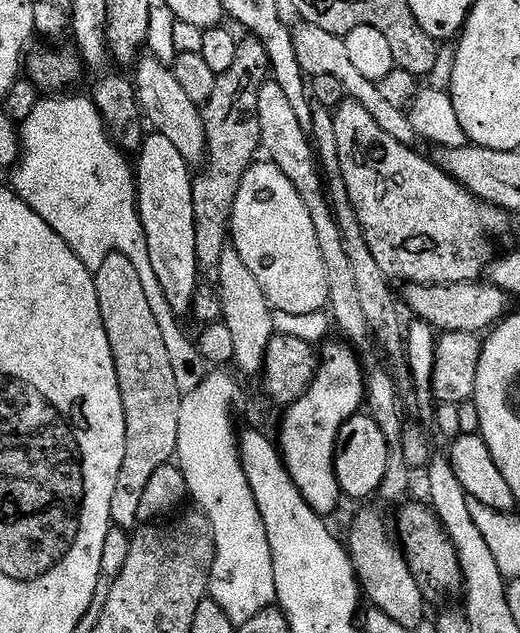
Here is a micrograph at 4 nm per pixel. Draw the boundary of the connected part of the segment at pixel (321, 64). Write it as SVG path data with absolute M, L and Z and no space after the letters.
M304 22L300 24L300 27L292 30L292 39L294 40L294 52L298 52L298 64L304 75L309 79L318 76L334 76L334 80L338 80L344 85L345 95L351 101L362 104L362 108L366 108L366 112L370 112L370 116L374 116L374 120L378 120L378 128L382 128L382 132L390 132L390 136L394 136L394 140L405 144L417 141L418 137L412 127L409 115L403 110L394 108L394 104L389 104L382 97L377 83L366 80L366 76L359 74L358 68L350 60L348 49L341 35L331 34L314 24Z

